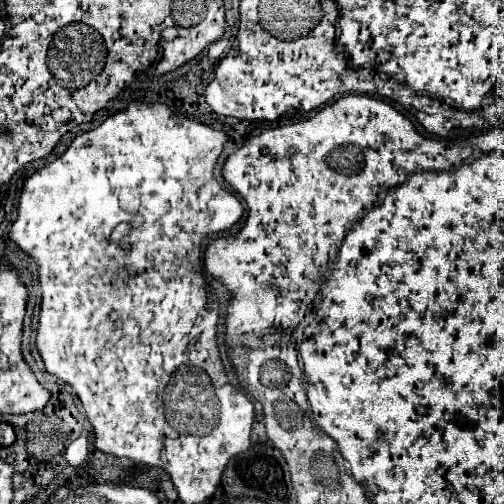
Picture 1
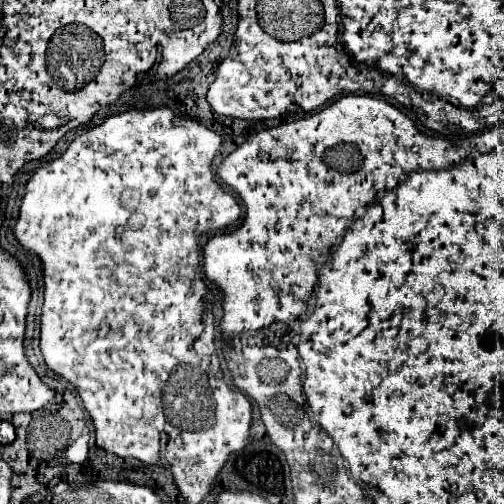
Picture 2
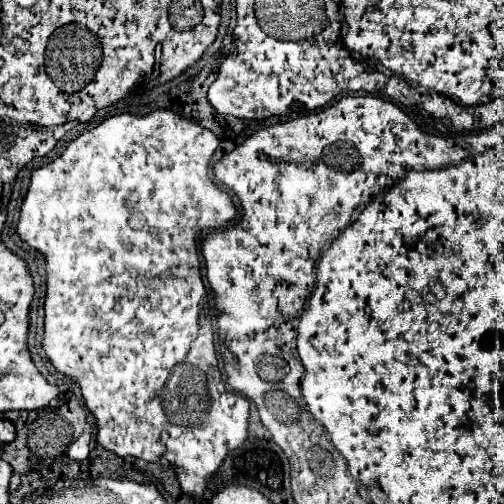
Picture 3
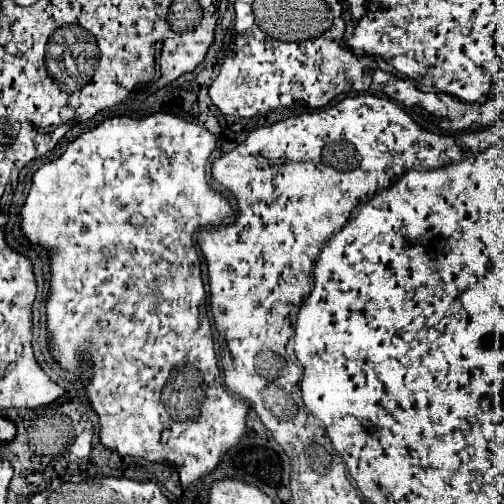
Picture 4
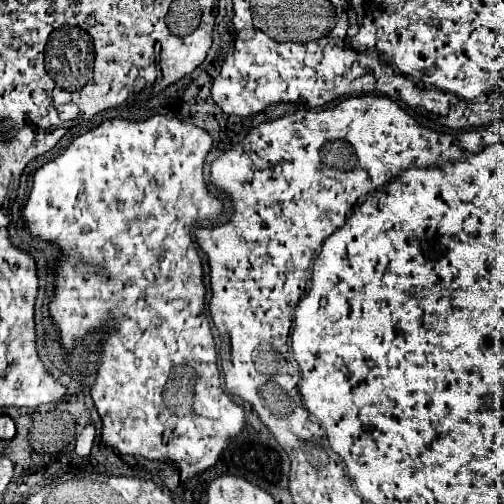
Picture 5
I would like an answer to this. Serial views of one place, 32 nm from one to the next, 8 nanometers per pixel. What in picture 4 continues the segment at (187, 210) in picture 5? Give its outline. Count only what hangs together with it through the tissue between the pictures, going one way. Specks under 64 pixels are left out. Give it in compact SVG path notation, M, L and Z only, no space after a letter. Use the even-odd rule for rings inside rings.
M152 114L148 118L136 120L128 116L114 116L104 120L94 130L84 132L78 136L66 152L38 168L32 176L32 190L28 194L28 200L22 208L22 232L28 236L32 244L46 246L50 250L50 272L52 272L52 288L48 296L48 338L50 338L50 350L56 358L56 362L72 372L84 378L84 388L90 398L92 408L100 416L100 442L118 452L120 456L138 456L152 462L170 462L178 468L180 482L184 488L198 484L198 480L212 472L220 458L226 454L228 448L236 446L240 438L246 434L246 414L248 406L246 402L238 400L230 392L224 390L224 386L214 384L214 378L220 376L216 358L214 358L214 344L212 344L212 330L208 328L207 317L207 292L202 282L201 260L199 253L194 248L194 234L204 226L220 224L226 216L230 216L230 204L226 196L214 192L206 180L206 160L210 152L216 148L216 138L202 126L196 126L192 122L186 122L172 114ZM80 356L90 358L92 368L80 368Z

